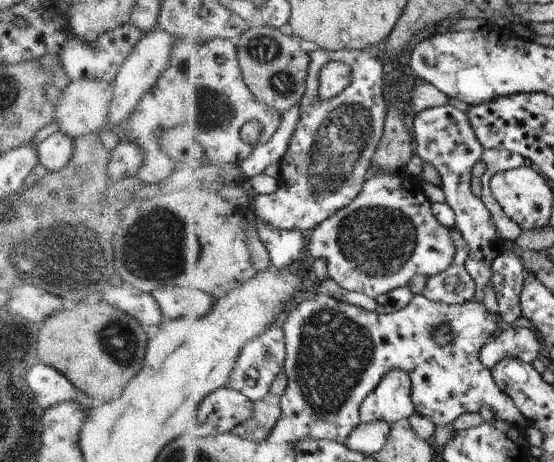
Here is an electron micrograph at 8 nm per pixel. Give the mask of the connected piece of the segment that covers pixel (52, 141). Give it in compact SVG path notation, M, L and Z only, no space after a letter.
M62 131L49 135L38 144L38 161L48 172L64 169L74 155L74 140Z

